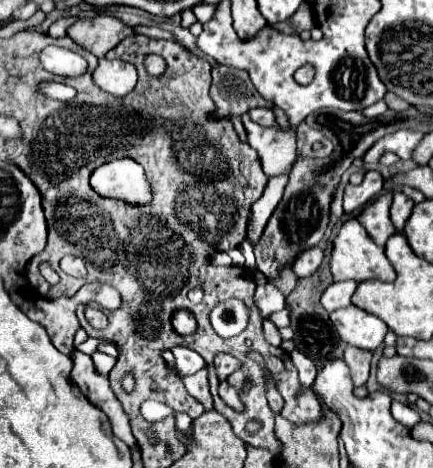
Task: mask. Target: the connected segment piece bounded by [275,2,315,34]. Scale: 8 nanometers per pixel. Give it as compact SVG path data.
M303 2L299 6L299 10L285 22L277 22L275 24L275 30L279 32L285 32L285 34L299 34L303 30L311 30L315 26L315 20L313 20L313 12L309 8L307 2Z

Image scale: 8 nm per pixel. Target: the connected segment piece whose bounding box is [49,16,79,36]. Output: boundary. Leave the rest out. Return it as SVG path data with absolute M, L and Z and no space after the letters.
M67 16L67 18L61 18L61 20L57 20L55 24L51 24L49 34L51 34L51 36L67 36L67 28L69 28L71 24L75 24L77 20L79 20L79 16Z

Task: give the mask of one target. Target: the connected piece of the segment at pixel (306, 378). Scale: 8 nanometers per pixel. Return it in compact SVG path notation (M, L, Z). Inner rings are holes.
M293 350L289 356L291 356L295 368L299 370L299 382L301 382L303 386L311 388L311 382L315 380L315 370L317 370L315 364L313 364L303 352L299 352L299 350Z

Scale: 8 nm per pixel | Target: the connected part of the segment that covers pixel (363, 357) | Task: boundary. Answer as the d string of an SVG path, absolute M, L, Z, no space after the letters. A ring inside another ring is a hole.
M353 346L345 348L343 354L345 364L351 368L351 380L355 386L363 386L369 378L369 368L371 368L371 352L359 350Z

